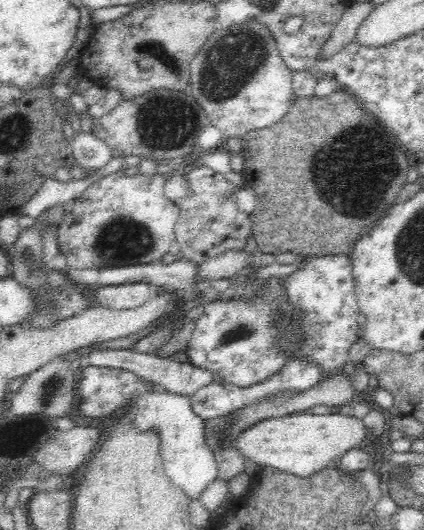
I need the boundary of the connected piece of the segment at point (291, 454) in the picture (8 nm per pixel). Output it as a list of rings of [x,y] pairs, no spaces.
[[[298,412],[267,418],[248,428],[238,436],[236,449],[242,453],[244,459],[250,459],[261,468],[271,467],[286,474],[308,477],[334,466],[348,450],[358,449],[366,438],[366,432],[363,420],[351,415]]]

